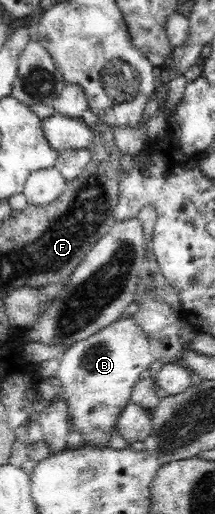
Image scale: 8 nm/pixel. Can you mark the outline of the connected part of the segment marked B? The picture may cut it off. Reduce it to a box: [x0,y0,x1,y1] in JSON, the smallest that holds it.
[54,314,154,448]

